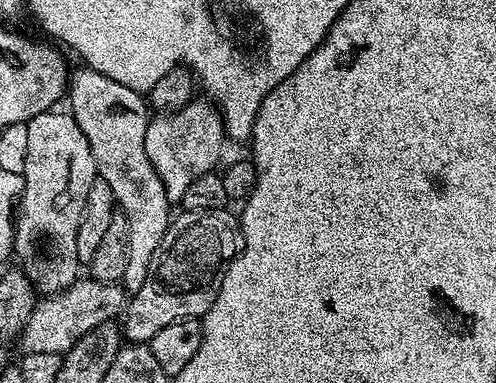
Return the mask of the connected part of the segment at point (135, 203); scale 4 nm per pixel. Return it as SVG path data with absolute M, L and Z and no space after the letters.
M81 66L78 72L76 69L70 75L67 108L87 137L97 163L98 177L111 186L116 207L129 219L131 234L123 287L126 293L132 294L143 286L155 250L159 250L159 242L163 242L163 234L171 219L171 201L145 149L145 135L151 119L150 105L146 97L131 90L131 86L123 86L107 78L107 74L99 74L99 70Z

